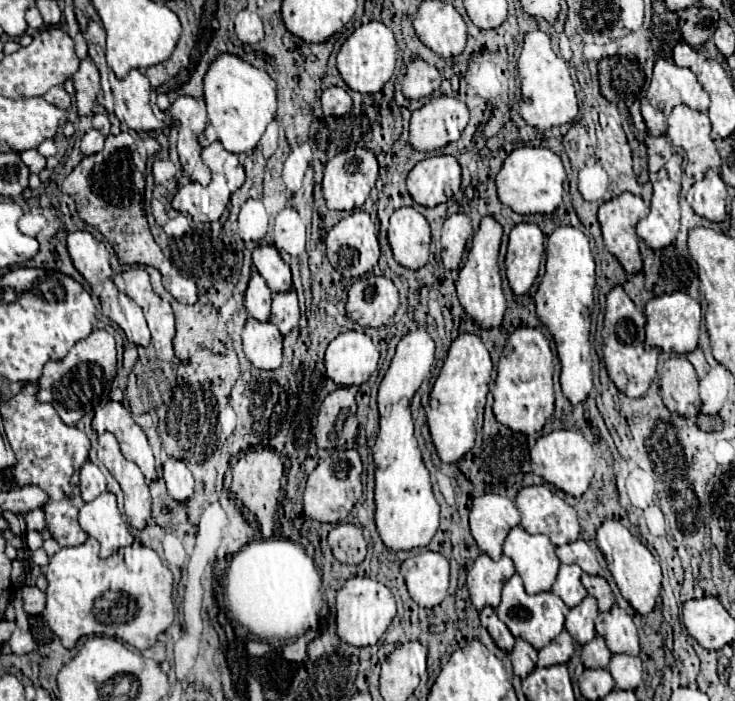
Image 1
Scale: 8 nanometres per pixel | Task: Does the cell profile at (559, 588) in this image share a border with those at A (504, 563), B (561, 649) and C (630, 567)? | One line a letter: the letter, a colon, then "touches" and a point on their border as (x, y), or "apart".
A: apart
B: apart
C: apart

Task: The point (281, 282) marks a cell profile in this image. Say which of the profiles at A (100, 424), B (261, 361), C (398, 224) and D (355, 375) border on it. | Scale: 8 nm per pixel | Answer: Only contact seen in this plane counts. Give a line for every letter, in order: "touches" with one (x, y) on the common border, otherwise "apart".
A: apart
B: apart
C: apart
D: apart

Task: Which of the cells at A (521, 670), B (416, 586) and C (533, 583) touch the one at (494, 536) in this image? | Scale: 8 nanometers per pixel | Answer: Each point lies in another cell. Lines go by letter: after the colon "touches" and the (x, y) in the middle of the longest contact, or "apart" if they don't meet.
A: apart
B: apart
C: touches (505, 537)

